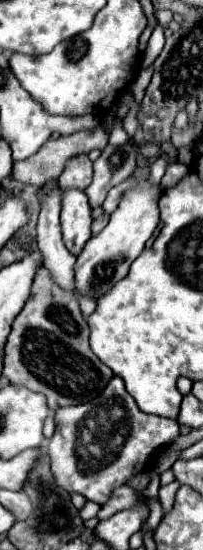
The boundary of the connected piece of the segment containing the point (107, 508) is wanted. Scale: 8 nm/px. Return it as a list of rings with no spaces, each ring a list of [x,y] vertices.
[[[122,485],[122,487],[116,487],[110,495],[110,499],[102,505],[102,509],[98,511],[98,519],[106,519],[110,515],[114,515],[116,511],[120,509],[126,509],[126,507],[132,507],[136,503],[136,491],[128,485]]]

